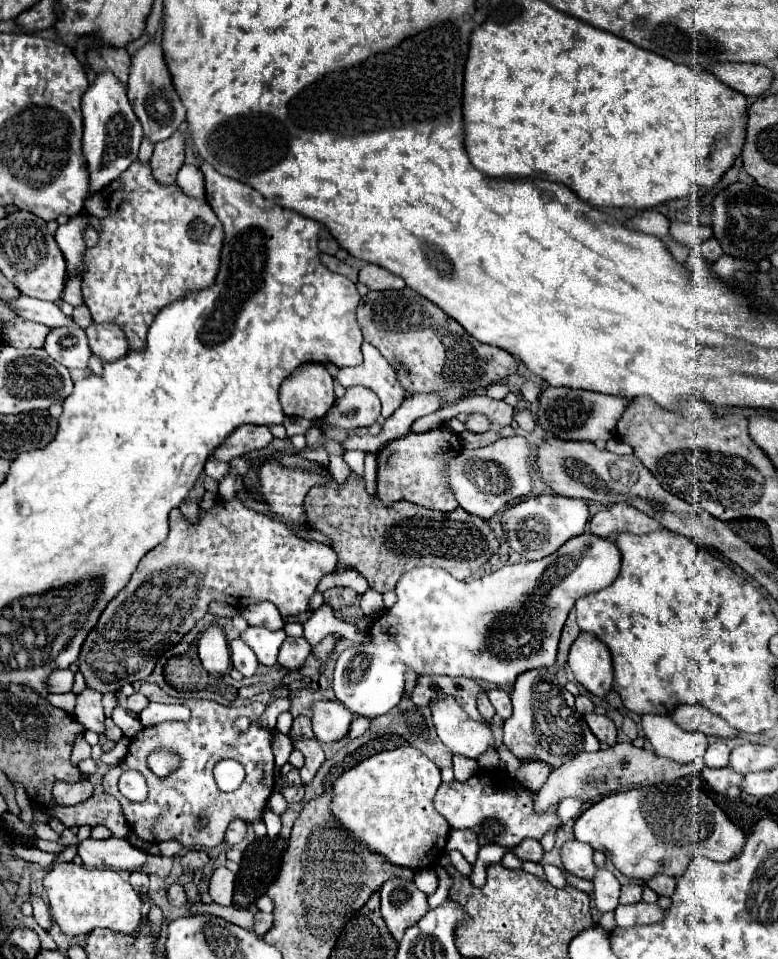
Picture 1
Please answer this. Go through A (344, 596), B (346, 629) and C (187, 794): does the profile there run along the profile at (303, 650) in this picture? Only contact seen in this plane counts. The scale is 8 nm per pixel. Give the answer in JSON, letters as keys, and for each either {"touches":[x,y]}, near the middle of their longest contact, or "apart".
{"A":"apart","B":{"touches":[307,640]},"C":"apart"}

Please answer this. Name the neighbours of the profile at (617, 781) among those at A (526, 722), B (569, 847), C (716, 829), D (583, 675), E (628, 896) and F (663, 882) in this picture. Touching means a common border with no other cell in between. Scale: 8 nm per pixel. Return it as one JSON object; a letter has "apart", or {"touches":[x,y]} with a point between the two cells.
{"A":{"touches":[575,755]},"B":"apart","C":{"touches":[633,787]},"D":"apart","E":"apart","F":"apart"}

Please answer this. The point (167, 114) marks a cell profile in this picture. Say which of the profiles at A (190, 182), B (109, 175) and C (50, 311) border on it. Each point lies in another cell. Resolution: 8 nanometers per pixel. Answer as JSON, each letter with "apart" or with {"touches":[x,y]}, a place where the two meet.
{"A":"apart","B":{"touches":[133,111]},"C":"apart"}

